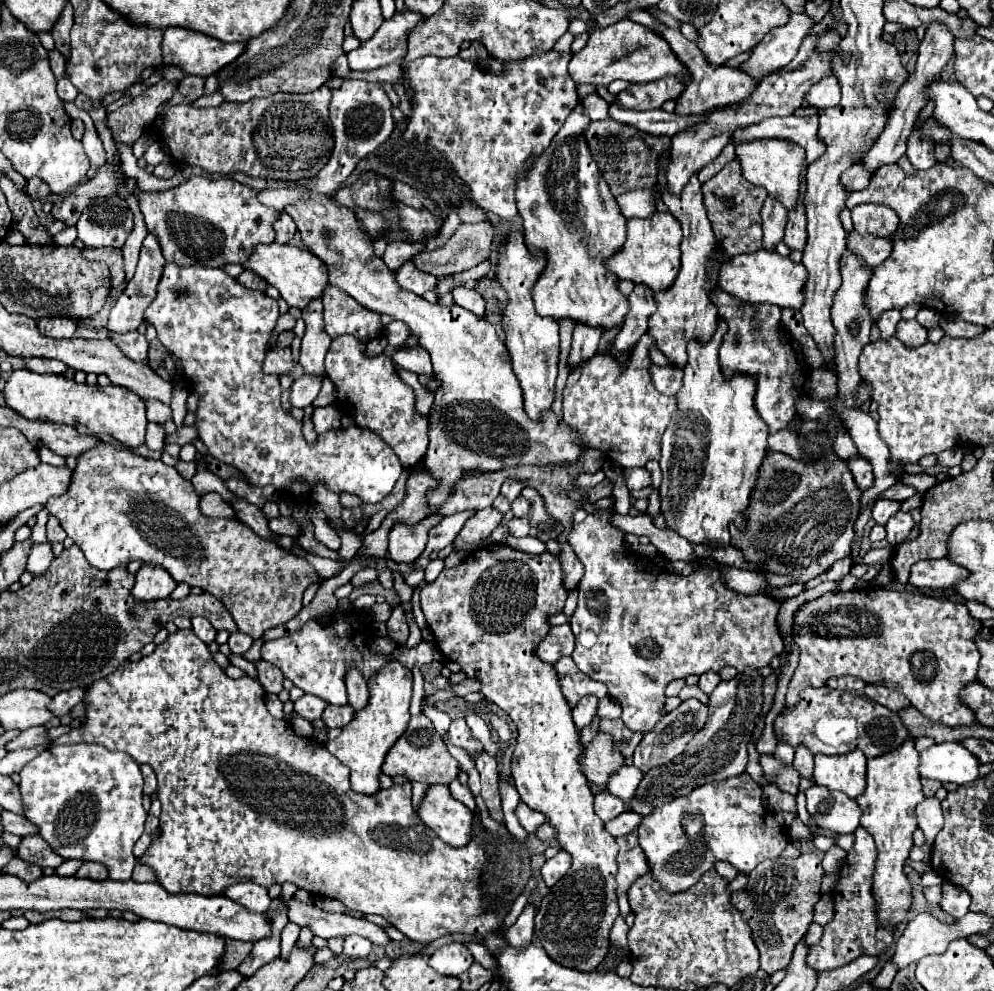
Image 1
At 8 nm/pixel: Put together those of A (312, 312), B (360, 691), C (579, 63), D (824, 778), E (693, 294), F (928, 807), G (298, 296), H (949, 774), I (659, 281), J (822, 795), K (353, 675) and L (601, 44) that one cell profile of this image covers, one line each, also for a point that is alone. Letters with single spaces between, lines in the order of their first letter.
A
B K
C L
D
E
F
G
H
I
J

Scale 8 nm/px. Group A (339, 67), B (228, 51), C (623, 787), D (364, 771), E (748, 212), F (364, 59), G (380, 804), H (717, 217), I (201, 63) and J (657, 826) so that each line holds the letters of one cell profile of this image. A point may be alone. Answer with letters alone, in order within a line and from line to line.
A
B I
C
D
E H
F
G
J

